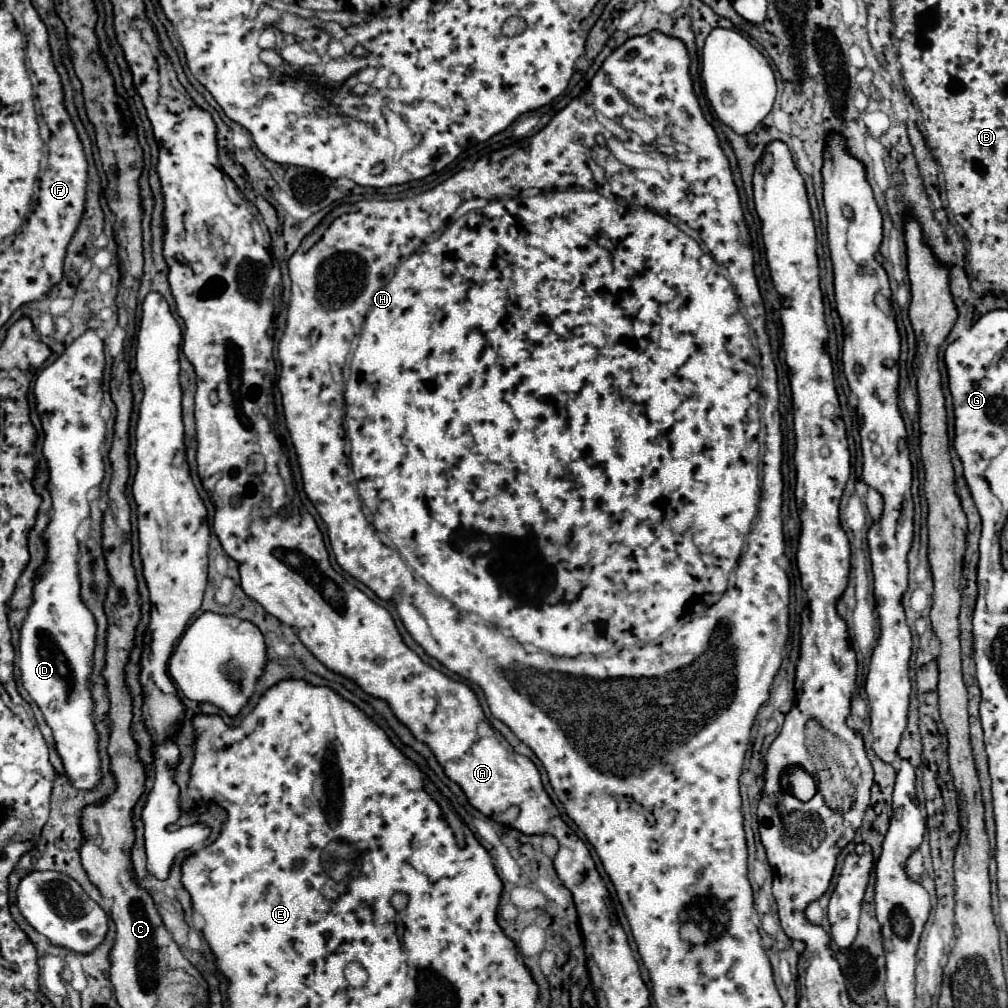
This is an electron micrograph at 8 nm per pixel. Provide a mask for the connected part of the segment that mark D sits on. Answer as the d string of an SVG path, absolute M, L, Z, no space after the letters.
M87 330L83 336L79 336L73 344L67 346L67 350L47 368L41 370L35 382L35 398L37 398L37 410L41 414L43 430L45 430L45 442L43 442L43 454L51 468L51 490L55 492L59 504L53 510L51 524L45 530L47 540L47 562L39 570L39 578L35 580L33 588L33 606L29 608L29 616L25 618L25 624L21 628L21 680L29 696L37 702L41 708L45 722L53 730L55 748L63 762L63 776L75 786L77 790L95 790L101 784L101 760L99 760L99 734L95 730L93 722L93 696L91 696L91 672L93 672L93 652L95 652L95 640L97 640L97 622L91 614L91 610L81 600L81 580L79 580L79 542L75 538L75 530L83 518L89 516L89 502L87 492L101 484L103 480L103 456L101 456L101 444L105 442L105 422L99 416L99 408L103 402L103 390L101 390L101 378L105 370L105 346L103 340L97 336L95 330Z

